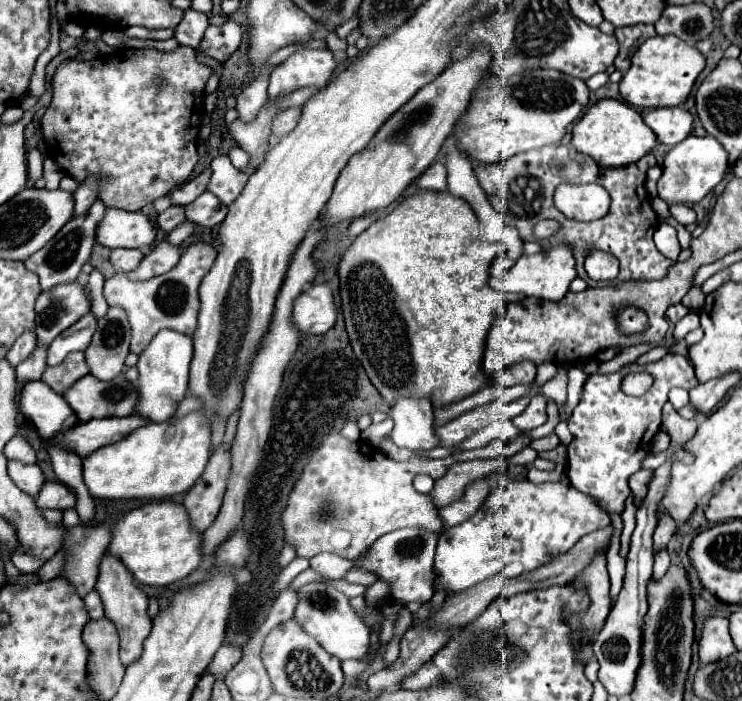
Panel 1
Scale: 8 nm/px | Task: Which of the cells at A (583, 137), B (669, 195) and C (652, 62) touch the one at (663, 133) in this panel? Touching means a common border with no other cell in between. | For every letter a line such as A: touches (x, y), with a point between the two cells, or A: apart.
A: touches (649, 128)
B: touches (680, 142)
C: touches (661, 107)

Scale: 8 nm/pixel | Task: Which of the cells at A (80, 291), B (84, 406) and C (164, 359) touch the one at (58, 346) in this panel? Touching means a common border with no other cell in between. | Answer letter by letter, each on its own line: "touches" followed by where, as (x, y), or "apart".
A: touches (69, 327)
B: apart
C: apart

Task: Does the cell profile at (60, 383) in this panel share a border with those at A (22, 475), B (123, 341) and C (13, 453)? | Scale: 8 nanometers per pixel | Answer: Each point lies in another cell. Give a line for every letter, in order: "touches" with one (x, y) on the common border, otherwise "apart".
A: apart
B: touches (86, 362)
C: apart

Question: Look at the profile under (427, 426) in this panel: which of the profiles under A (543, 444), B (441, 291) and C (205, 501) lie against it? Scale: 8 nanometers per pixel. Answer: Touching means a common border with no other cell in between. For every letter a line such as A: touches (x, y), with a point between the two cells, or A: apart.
A: apart
B: touches (415, 397)
C: apart

